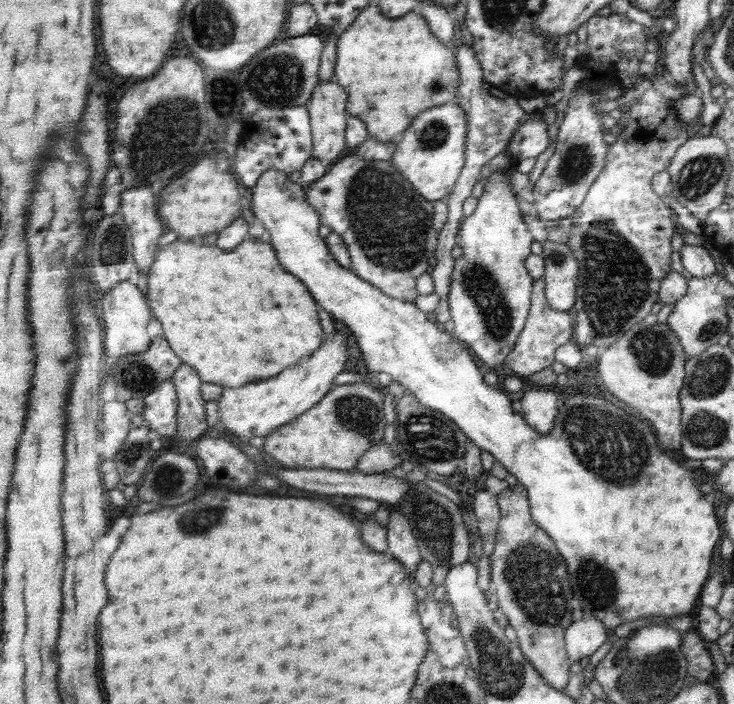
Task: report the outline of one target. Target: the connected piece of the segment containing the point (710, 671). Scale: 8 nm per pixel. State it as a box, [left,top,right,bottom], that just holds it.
[681,630,715,682]

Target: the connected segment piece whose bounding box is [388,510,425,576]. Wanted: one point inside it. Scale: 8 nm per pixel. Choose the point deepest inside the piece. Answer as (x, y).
(402, 536)

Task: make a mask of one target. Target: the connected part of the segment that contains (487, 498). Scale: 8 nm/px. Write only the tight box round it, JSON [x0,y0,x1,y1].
[473,488,500,557]

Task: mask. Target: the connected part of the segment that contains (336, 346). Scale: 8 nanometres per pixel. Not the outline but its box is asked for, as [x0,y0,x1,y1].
[219,332,350,439]

